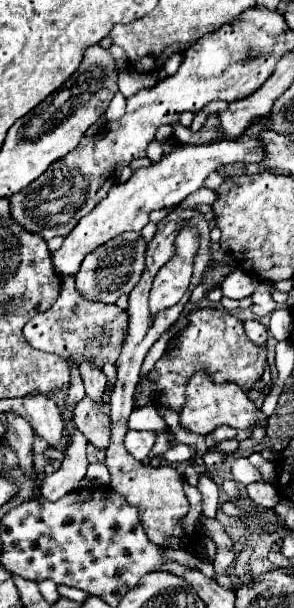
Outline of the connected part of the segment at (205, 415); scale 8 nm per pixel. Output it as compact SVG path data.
M198 372L188 388L186 388L186 396L188 402L180 414L180 426L196 432L196 434L210 434L214 432L218 426L230 426L230 428L238 428L238 430L248 430L252 426L268 426L268 416L262 414L262 410L256 408L254 402L248 400L248 396L232 382L226 384L214 384L210 380L210 376Z

